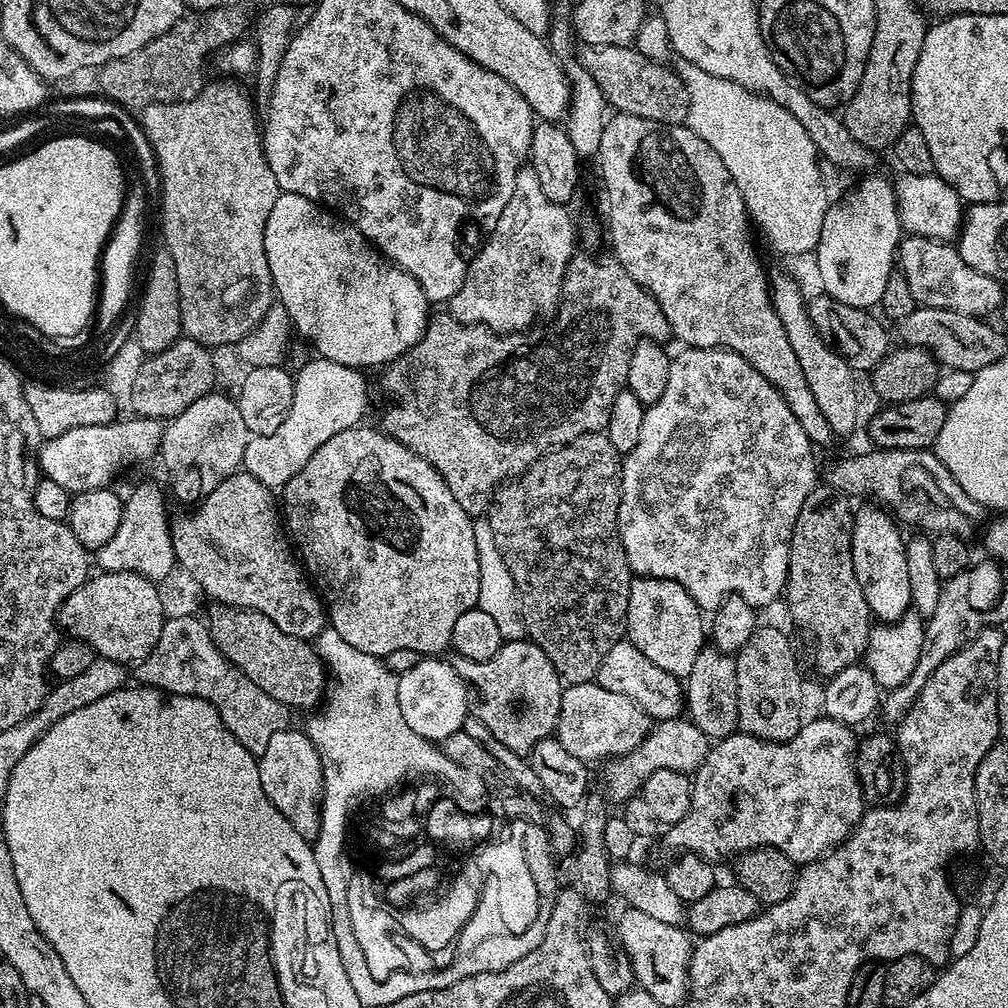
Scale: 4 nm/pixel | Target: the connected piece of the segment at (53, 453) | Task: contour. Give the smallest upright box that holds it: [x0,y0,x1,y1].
[38,416,164,494]

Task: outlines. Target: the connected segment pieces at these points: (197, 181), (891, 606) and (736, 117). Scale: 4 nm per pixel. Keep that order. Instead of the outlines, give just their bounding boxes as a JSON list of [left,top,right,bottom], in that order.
[[138,80,281,350],[851,507,912,623],[678,60,830,256]]

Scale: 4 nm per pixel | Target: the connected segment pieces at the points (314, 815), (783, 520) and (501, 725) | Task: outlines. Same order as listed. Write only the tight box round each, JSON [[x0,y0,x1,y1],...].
[[258,727,326,841],[616,347,817,610],[450,638,565,754]]

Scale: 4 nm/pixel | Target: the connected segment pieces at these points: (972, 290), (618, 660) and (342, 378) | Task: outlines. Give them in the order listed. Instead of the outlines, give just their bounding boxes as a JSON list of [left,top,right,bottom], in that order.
[[898,235,1006,318],[595,638,686,722],[243,358,368,490]]

